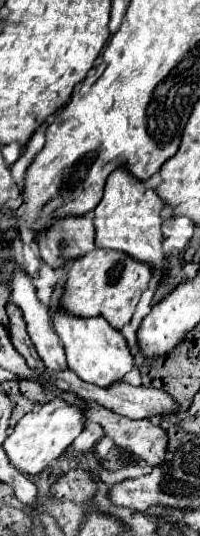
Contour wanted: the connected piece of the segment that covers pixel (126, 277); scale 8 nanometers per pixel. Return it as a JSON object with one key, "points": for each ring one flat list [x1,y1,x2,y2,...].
{"points":[[95,248,89,254,75,258,67,268,67,284,61,298,63,308,79,316,103,316,113,328,121,330,121,326,131,320,141,294,147,290,151,274,153,268,149,264,135,260,125,252]]}

